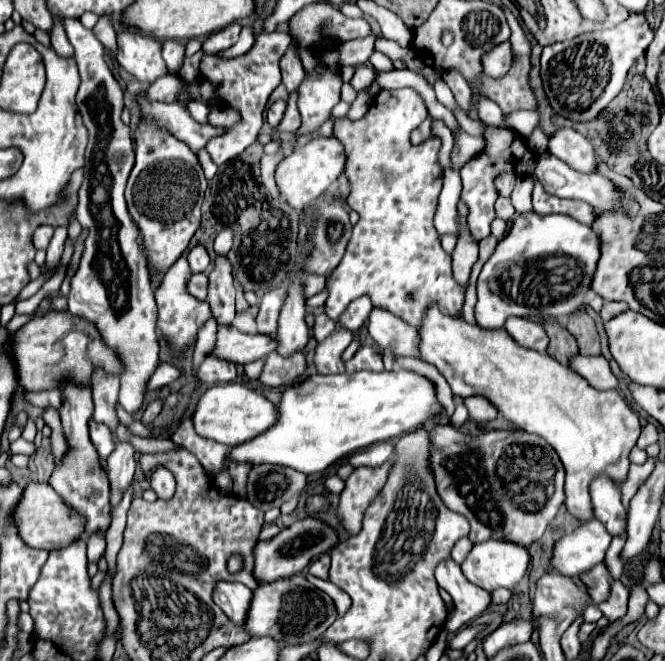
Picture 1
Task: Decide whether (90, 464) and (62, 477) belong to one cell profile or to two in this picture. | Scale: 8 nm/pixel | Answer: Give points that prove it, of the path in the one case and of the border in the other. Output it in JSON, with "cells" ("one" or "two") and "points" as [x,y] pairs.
{"cells":"one","points":[[75,466]]}

